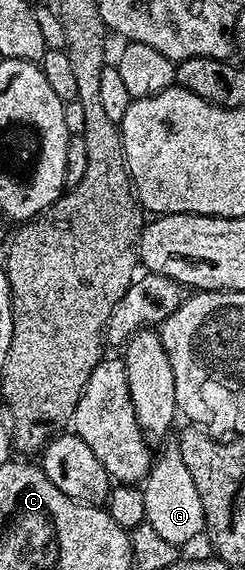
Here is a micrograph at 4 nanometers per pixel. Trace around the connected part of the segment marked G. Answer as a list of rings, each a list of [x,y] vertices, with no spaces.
[[[171,433],[165,437],[161,446],[163,451],[161,455],[156,456],[142,486],[145,520],[155,529],[159,537],[181,547],[192,536],[204,532],[203,503],[195,481],[192,480],[191,473],[183,462],[179,450],[179,437]]]

